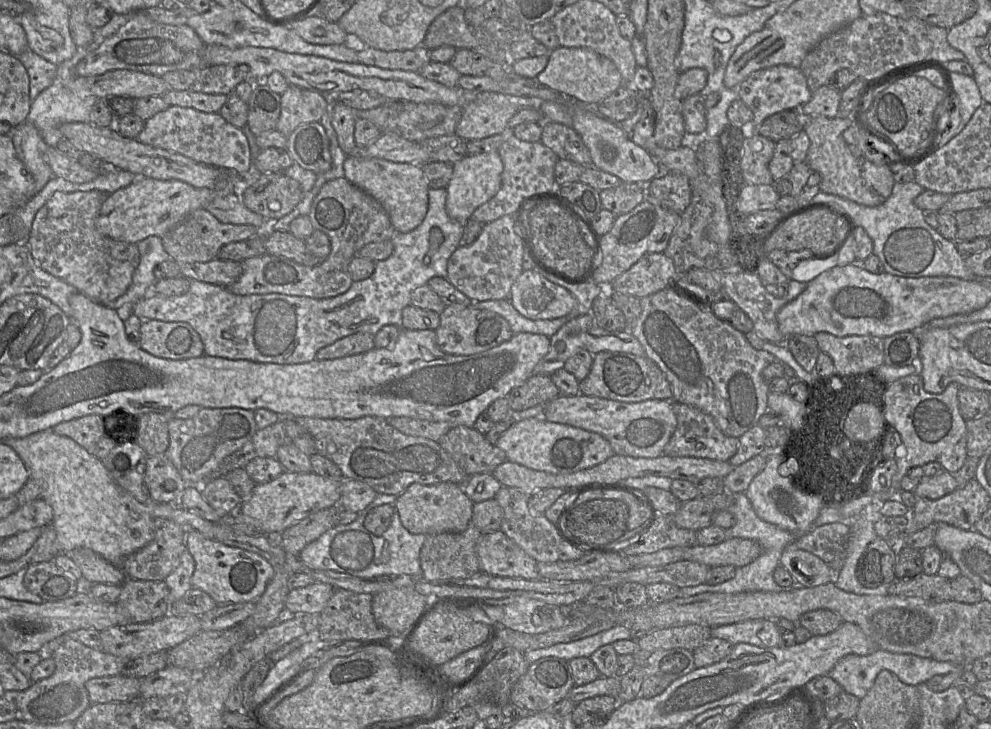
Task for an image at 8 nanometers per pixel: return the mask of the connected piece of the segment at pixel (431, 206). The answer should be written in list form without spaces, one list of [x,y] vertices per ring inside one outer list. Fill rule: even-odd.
[[[429,189],[428,211],[421,225],[408,233],[396,232],[392,238],[394,251],[386,260],[375,262],[373,274],[353,282],[343,294],[332,298],[315,299],[280,293],[236,295],[226,287],[189,280],[188,291],[181,296],[163,296],[149,293],[136,302],[132,314],[143,320],[188,323],[200,336],[204,355],[230,360],[249,360],[259,363],[300,364],[315,359],[316,353],[335,341],[355,333],[375,336],[385,325],[402,326],[402,311],[411,304],[412,292],[433,277],[447,279],[447,264],[453,252],[460,247],[464,225],[450,218],[446,212],[447,189]]]

